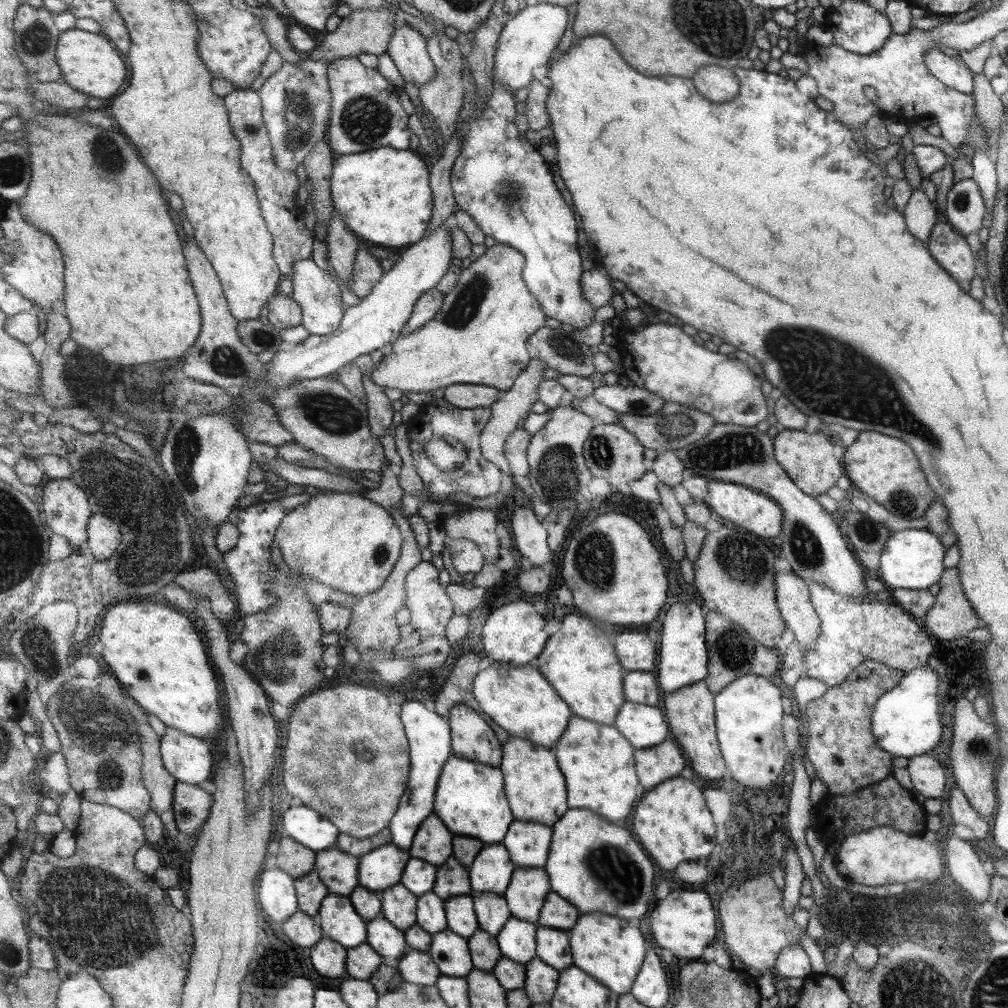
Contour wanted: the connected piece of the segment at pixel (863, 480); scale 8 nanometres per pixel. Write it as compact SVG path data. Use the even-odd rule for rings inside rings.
M858 432L853 444L842 447L843 468L851 484L889 510L891 516L915 520L925 514L933 500L933 492L925 482L913 450L905 442L877 432Z

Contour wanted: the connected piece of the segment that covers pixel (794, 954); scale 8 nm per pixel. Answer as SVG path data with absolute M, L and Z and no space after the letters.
M799 946L782 948L772 970L775 977L782 977L788 982L799 982L812 972L808 956Z

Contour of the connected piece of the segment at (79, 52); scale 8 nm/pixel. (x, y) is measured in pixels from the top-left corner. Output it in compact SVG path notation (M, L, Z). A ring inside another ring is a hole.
M72 28L61 35L57 49L58 63L62 68L63 82L69 83L78 91L97 98L115 97L119 88L127 80L127 66L117 47L101 32L91 32Z

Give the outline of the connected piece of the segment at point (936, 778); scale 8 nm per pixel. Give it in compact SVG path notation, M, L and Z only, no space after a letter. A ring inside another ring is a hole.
M923 754L907 759L907 772L912 788L919 792L921 799L940 798L945 788L945 774L943 773L943 765L937 762L937 759L932 754Z

